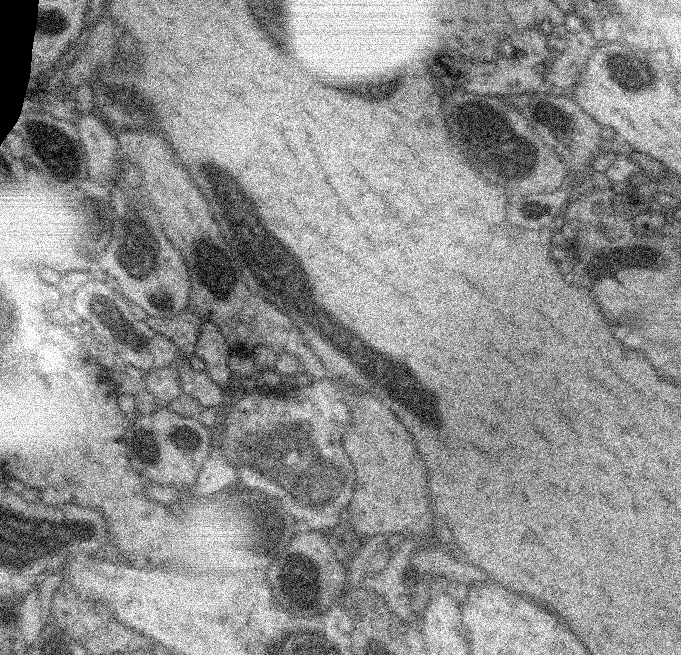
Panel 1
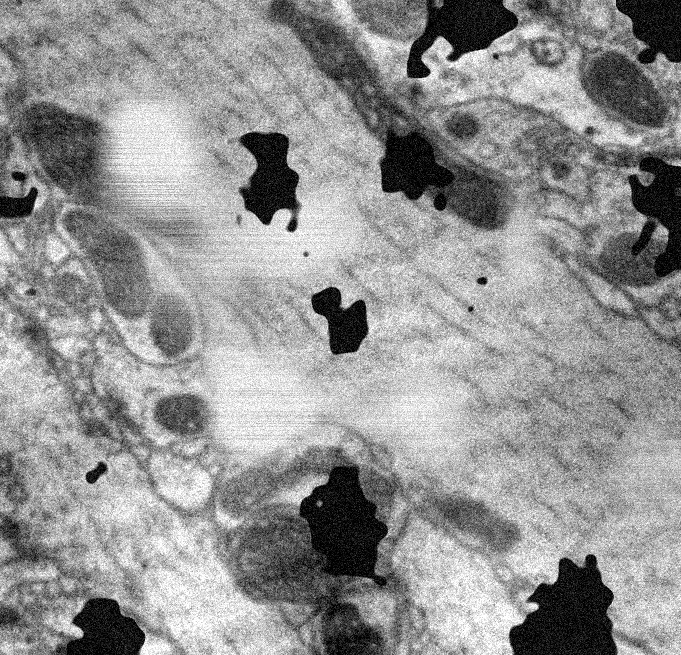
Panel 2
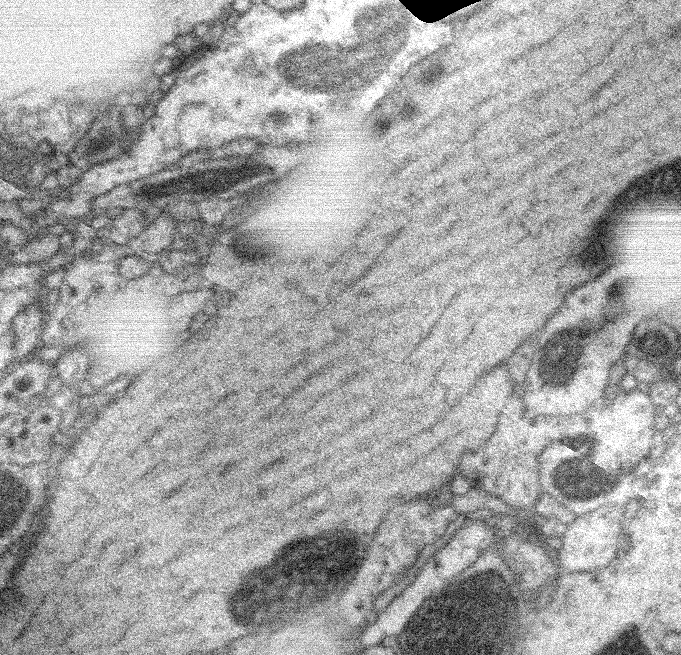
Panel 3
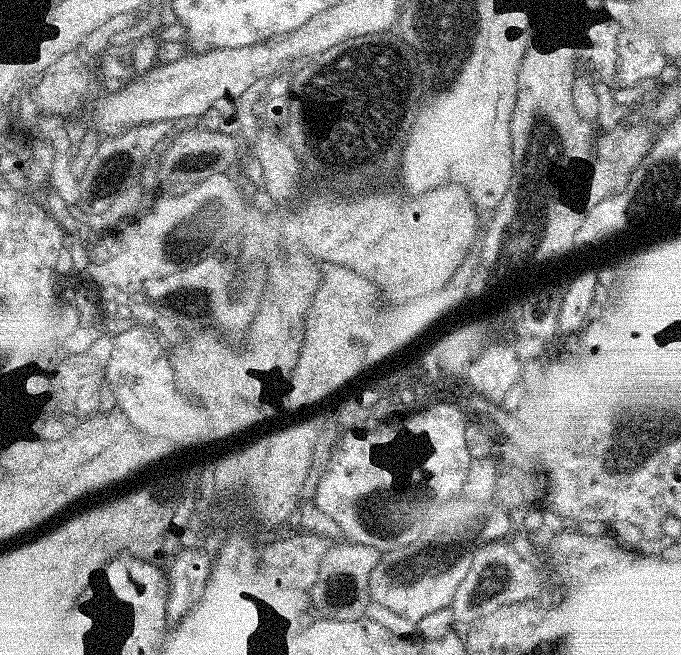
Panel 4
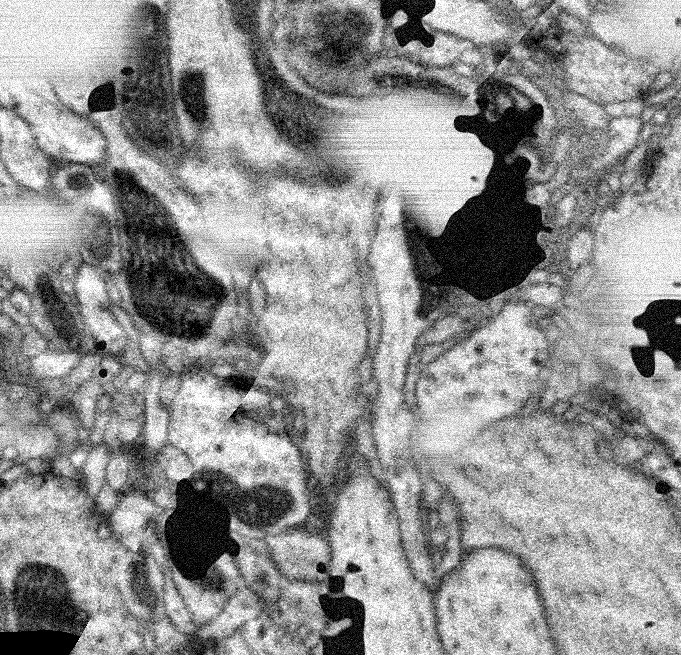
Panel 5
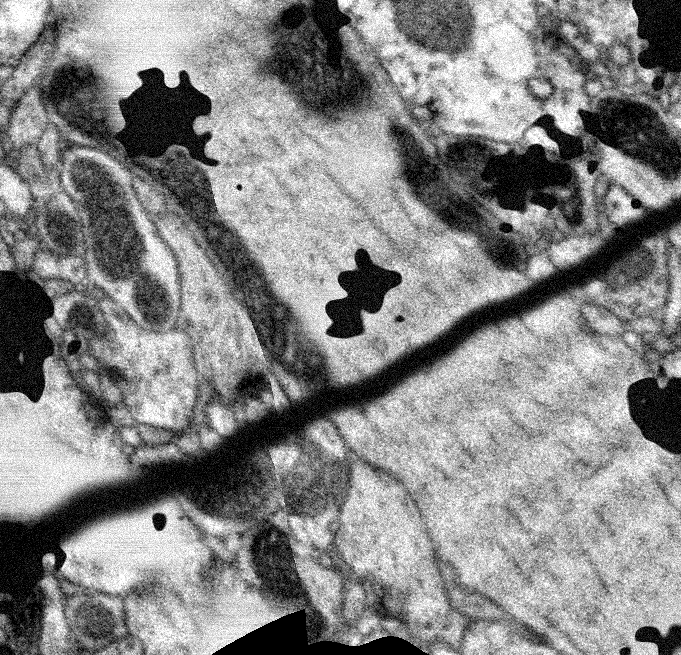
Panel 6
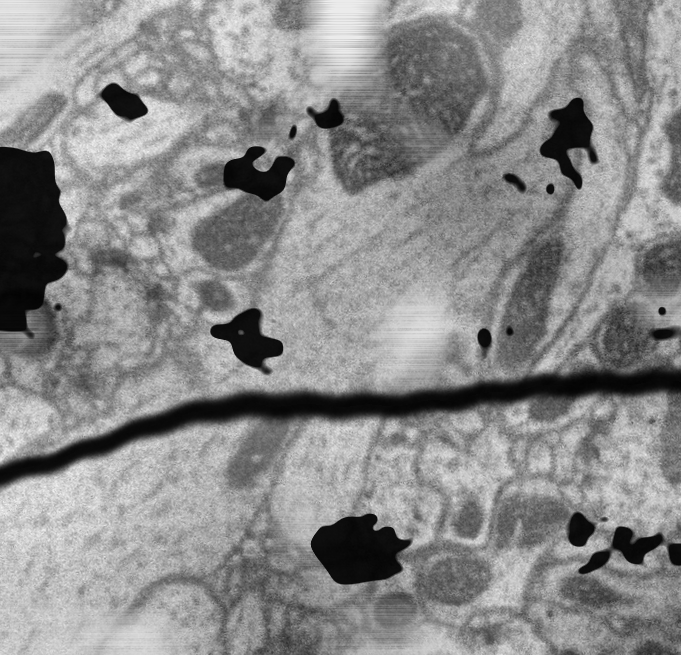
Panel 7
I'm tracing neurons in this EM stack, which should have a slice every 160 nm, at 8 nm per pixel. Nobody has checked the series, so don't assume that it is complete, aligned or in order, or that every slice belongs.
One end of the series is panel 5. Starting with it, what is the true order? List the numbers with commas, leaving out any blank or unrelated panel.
5, 4, 7, 1, 6, 2, 3

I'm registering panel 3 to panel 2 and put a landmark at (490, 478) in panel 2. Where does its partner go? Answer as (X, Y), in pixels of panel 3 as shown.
(270, 542)

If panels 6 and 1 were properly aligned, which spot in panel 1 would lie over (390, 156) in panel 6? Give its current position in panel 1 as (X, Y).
(404, 114)

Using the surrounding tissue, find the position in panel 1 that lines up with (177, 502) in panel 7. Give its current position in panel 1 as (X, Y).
(517, 482)

